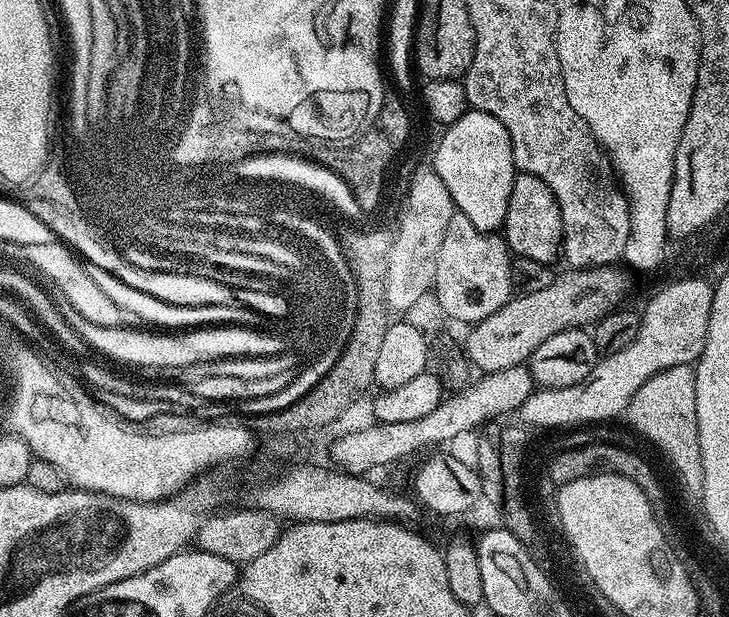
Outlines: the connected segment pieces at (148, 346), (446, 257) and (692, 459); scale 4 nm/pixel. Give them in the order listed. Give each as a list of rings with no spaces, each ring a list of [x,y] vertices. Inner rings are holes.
[[[51,286],[50,295],[58,314],[80,335],[88,348],[89,346],[97,348],[102,355],[109,356],[110,359],[117,360],[120,364],[141,364],[144,368],[172,368],[175,364],[191,366],[211,360],[227,360],[237,356],[268,356],[268,348],[272,348],[272,334],[259,332],[249,326],[201,326],[191,330],[141,330],[135,326],[129,328],[98,326],[96,323],[86,320],[85,315],[71,304],[70,298],[60,287]]]
[[[455,212],[446,226],[446,238],[442,238],[442,250],[438,250],[438,270],[434,295],[442,310],[453,322],[461,320],[465,326],[490,318],[494,310],[502,310],[514,295],[512,286],[512,261],[503,235],[483,232],[466,218]]]
[[[691,364],[682,366],[670,366],[670,370],[662,370],[654,374],[646,382],[642,382],[642,387],[638,389],[638,394],[628,403],[626,420],[632,423],[632,428],[636,432],[641,432],[652,444],[657,444],[662,451],[668,455],[668,460],[680,471],[680,480],[684,483],[684,488],[688,492],[696,494],[704,491],[704,467],[702,466],[702,450],[700,449],[700,439],[698,438],[698,410],[696,409],[696,369]]]

